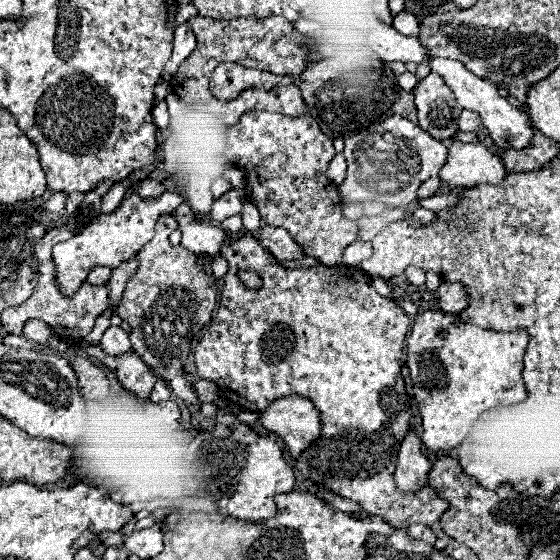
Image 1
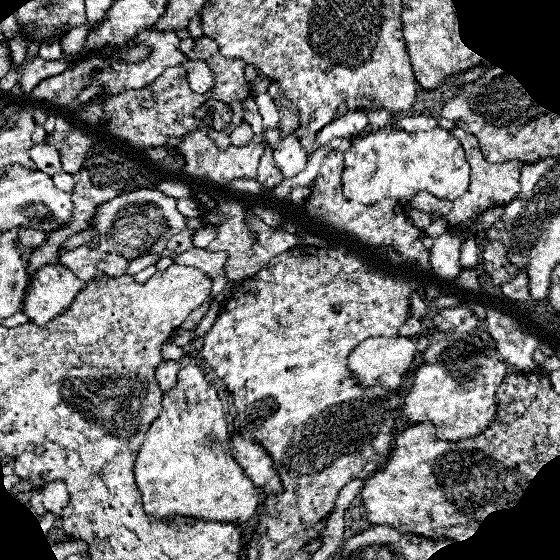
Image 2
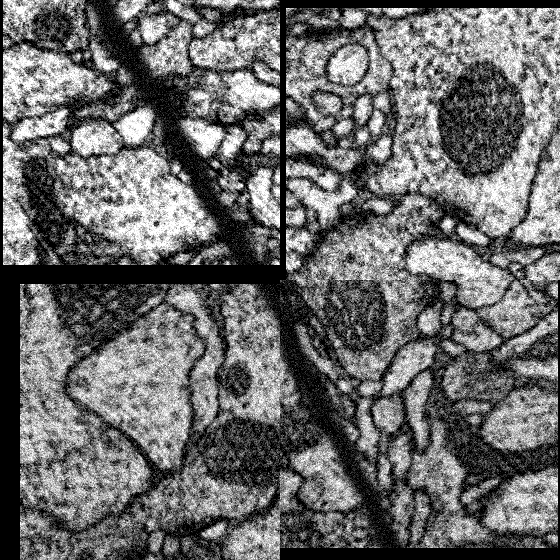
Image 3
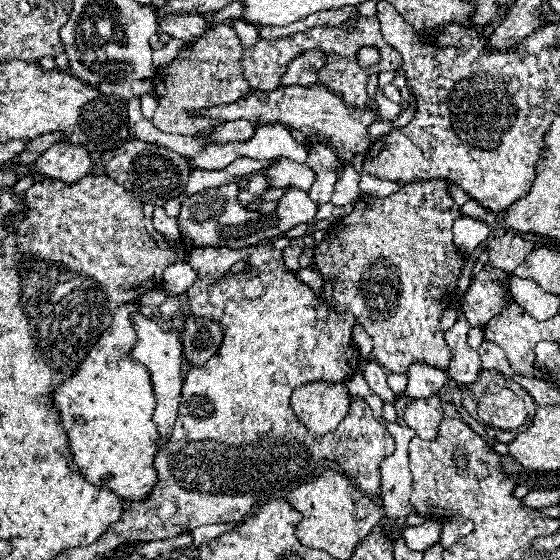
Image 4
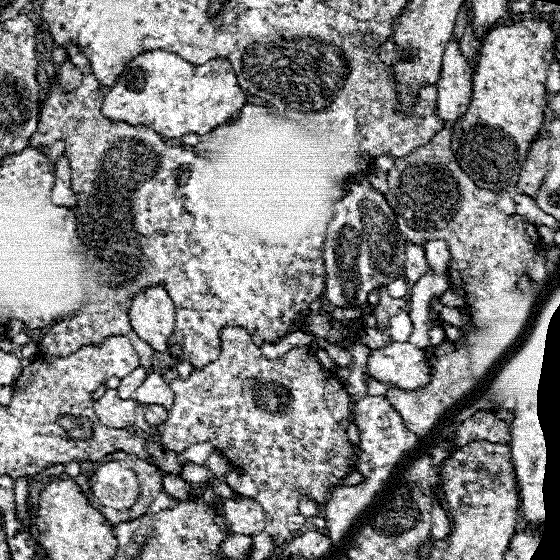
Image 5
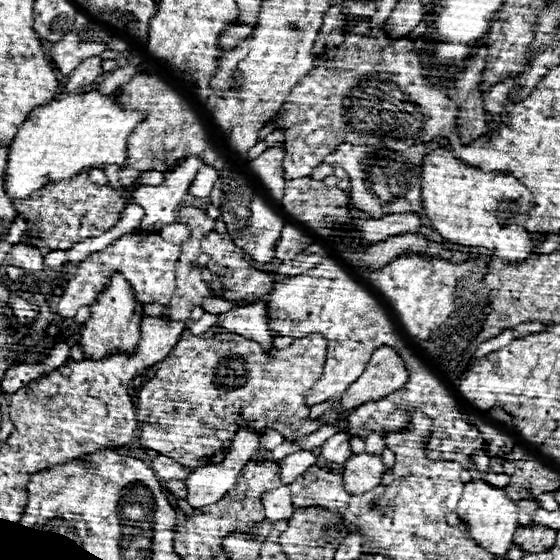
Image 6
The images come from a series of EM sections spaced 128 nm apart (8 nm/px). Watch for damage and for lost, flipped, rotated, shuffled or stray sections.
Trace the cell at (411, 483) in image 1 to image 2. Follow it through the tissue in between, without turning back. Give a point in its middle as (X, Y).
(260, 468)

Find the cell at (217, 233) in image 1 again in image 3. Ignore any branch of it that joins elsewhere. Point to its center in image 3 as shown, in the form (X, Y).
(270, 213)

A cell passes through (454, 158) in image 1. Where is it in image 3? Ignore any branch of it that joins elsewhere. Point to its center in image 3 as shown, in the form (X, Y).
(94, 136)

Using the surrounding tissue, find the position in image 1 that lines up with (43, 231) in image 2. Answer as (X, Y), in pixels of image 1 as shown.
(451, 114)

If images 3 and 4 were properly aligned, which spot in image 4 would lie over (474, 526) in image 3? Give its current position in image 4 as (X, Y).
(503, 542)

